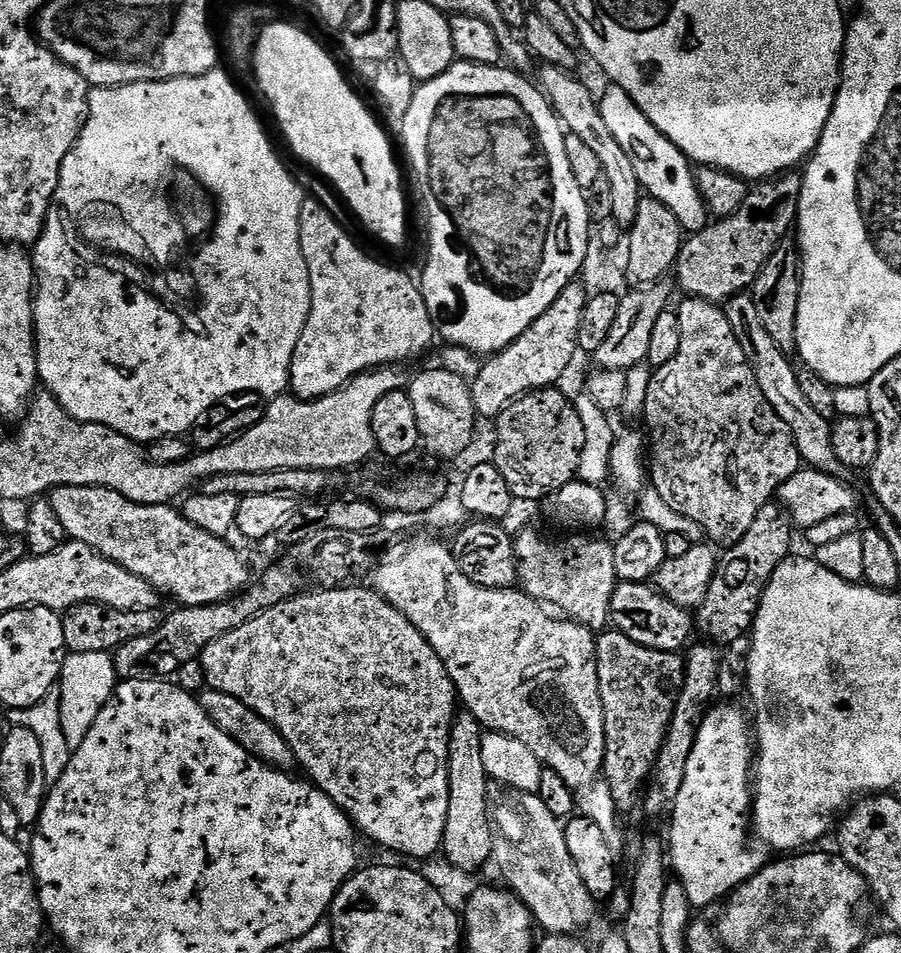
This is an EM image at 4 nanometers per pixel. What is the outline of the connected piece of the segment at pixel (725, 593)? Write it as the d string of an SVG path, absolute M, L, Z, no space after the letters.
M770 502L762 506L762 510L758 510L740 540L729 547L732 549L725 556L723 553L717 559L714 578L706 590L704 600L694 612L695 627L698 632L700 628L704 635L701 637L720 645L732 644L739 636L747 637L751 633L768 579L783 560L789 559L792 532L794 533L793 525L779 503Z

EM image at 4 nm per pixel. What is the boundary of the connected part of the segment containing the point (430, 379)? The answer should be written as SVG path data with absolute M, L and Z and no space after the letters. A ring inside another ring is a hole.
M428 368L411 377L406 391L410 402L414 402L414 418L418 418L418 434L423 447L428 447L436 456L462 455L478 423L469 381L448 368Z

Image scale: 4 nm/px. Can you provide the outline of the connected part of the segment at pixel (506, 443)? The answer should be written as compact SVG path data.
M559 387L540 388L537 392L527 392L519 396L512 404L507 404L495 417L496 424L496 457L494 463L502 478L506 478L506 486L510 486L513 497L520 500L544 500L555 496L562 486L577 479L582 462L582 446L584 431L582 420L578 418L575 403L560 393Z

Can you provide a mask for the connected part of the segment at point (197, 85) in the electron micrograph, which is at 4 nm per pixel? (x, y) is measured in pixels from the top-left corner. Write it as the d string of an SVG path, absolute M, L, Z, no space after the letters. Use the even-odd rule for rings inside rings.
M213 70L201 76L183 76L173 80L151 80L150 82L138 82L137 84L123 84L117 88L92 88L88 93L88 121L84 124L82 134L78 142L66 154L66 162L62 162L62 170L58 178L58 190L56 198L52 201L52 209L48 212L48 221L44 223L43 234L36 239L34 251L30 259L34 269L34 299L32 301L32 313L34 314L34 326L36 327L36 361L40 371L38 380L63 408L68 411L76 420L81 420L87 424L101 424L126 438L137 442L151 442L163 436L183 437L191 433L194 422L210 410L222 398L233 396L239 392L256 392L265 398L275 398L283 396L289 391L288 379L290 378L290 366L294 358L294 346L298 346L298 338L302 338L302 330L308 321L308 315L312 309L312 287L310 286L310 274L306 270L306 258L302 258L302 246L300 245L300 215L302 206L306 199L306 193L296 185L296 180L284 169L282 161L276 157L276 152L272 149L272 144L268 141L268 136L264 133L264 128L260 125L258 117L252 113L252 108L248 105L248 100L232 85L232 80L221 70ZM168 168L188 168L191 172L197 172L201 178L208 180L212 188L216 188L216 193L220 195L220 200L224 200L224 220L220 224L220 232L216 232L216 240L204 248L204 253L194 262L190 262L180 253L179 243L176 240L176 227L174 221L170 219L168 208L162 198L158 198L158 181L160 175Z

